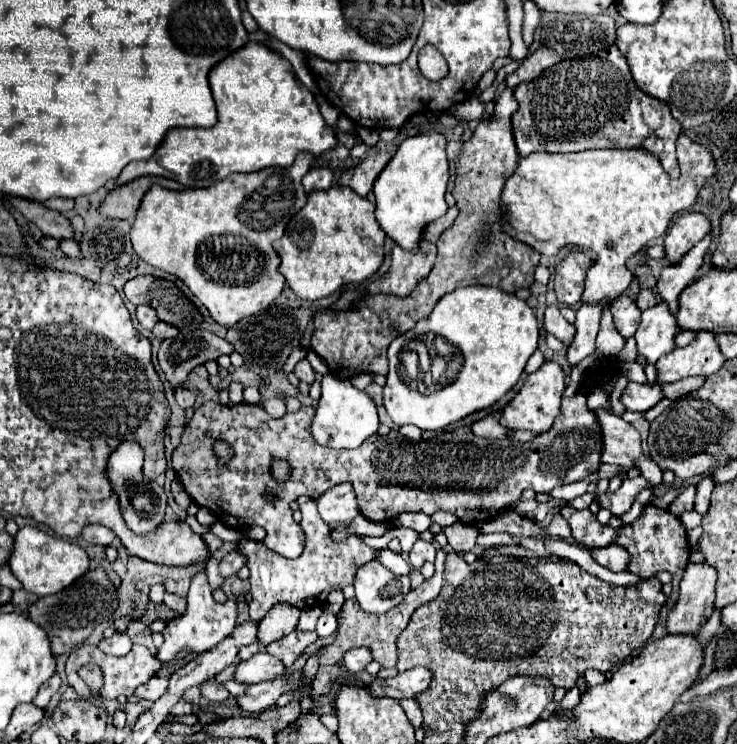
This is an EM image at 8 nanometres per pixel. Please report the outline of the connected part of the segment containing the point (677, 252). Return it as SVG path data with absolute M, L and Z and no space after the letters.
M690 212L690 214L680 216L670 228L670 232L664 236L666 260L670 264L676 264L676 260L680 260L708 232L710 232L708 216L700 212Z

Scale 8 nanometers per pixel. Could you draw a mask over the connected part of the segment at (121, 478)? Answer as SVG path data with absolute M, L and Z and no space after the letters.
M122 442L118 448L112 450L112 454L108 456L108 462L106 462L108 482L120 498L122 516L124 516L128 528L132 528L132 532L136 532L136 534L150 532L158 524L162 524L164 510L168 504L168 496L164 492L164 488L156 480L150 480L144 476L142 462L144 462L144 452L142 452L138 442Z

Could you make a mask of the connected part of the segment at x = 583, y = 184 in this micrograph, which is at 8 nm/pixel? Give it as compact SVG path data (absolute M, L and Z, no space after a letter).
M686 134L678 136L678 164L680 164L680 178L672 180L662 168L656 156L648 156L648 152L634 150L588 150L578 154L532 154L518 160L518 168L514 174L504 182L500 202L506 208L506 220L502 222L502 230L508 236L528 244L542 256L554 256L564 246L584 246L596 252L596 264L588 268L586 274L586 288L582 292L584 304L600 304L602 318L600 318L600 332L596 338L596 350L604 356L618 356L624 348L626 338L616 330L610 304L628 288L632 282L632 272L626 268L626 260L634 256L644 244L658 240L666 234L674 214L690 210L696 202L696 196L704 182L716 172L714 158L708 148L690 142Z

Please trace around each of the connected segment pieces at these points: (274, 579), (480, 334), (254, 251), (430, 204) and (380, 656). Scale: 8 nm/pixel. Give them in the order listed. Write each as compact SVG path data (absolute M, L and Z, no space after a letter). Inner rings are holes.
M306 502L300 506L302 510L302 528L306 534L306 546L298 558L284 558L274 550L266 548L264 542L242 538L238 542L238 552L246 558L246 566L250 568L250 584L252 584L252 602L250 602L250 618L262 620L272 606L278 602L296 604L296 608L324 606L326 598L332 590L344 590L354 582L356 570L370 560L376 560L380 550L364 544L360 536L348 536L346 546L334 546L330 530L324 530L324 522L316 512L316 502Z
M464 286L464 288L456 288L454 292L446 294L434 306L432 314L428 318L420 320L412 328L412 334L428 334L428 332L432 332L436 336L444 336L448 342L458 346L464 356L464 366L454 384L448 384L442 390L434 390L434 392L420 390L420 376L408 376L408 374L406 376L386 376L388 382L384 386L384 406L388 410L388 416L398 426L414 424L422 430L442 430L448 424L462 420L464 416L468 416L472 412L492 406L518 382L528 358L538 348L538 336L540 336L536 314L524 300L516 298L514 294L502 292L500 288L484 288L484 286Z
M300 152L288 168L270 166L252 174L232 174L210 188L178 192L154 184L136 214L134 252L144 262L178 276L208 308L210 316L220 326L230 328L240 318L268 308L280 296L284 276L278 272L280 258L272 242L284 234L290 218L304 206L302 176L314 162L312 154ZM274 172L282 176L276 194L264 186Z
M424 132L420 136L410 136L400 144L398 152L376 178L376 220L384 228L386 236L408 252L416 252L420 248L424 228L430 222L442 218L448 210L444 194L450 170L444 148L446 138L440 132Z
M437 550L436 559L434 561L434 578L422 582L420 588L410 590L410 594L402 600L402 604L394 606L394 608L388 610L386 614L366 614L366 612L360 608L360 604L358 604L356 598L346 600L346 602L344 602L344 610L342 610L340 632L338 632L336 640L334 640L332 644L328 644L328 646L324 646L324 648L318 650L318 652L320 652L320 662L322 662L322 666L338 664L338 662L342 660L342 656L344 656L350 648L358 648L358 646L368 646L368 648L372 648L374 660L380 662L384 668L396 666L396 662L398 662L398 646L396 646L396 642L398 642L402 630L408 626L408 620L410 620L412 612L414 612L418 606L422 606L422 604L426 604L426 602L430 602L430 600L434 600L434 598L438 596L438 592L440 592L440 588L442 588L443 584L445 558L446 554L444 550Z

